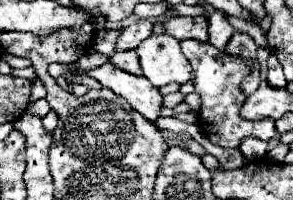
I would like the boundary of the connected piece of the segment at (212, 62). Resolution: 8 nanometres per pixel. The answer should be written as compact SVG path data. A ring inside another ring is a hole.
M182 40L182 54L188 58L192 64L192 84L194 92L200 96L202 106L198 110L200 118L200 128L204 136L220 146L220 148L238 148L244 138L260 138L260 140L270 140L276 136L276 126L272 118L262 118L262 120L246 120L240 116L242 104L246 100L246 94L242 92L240 84L242 80L250 74L250 66L246 58L232 56L228 52L218 50L210 42L200 42L200 40Z

